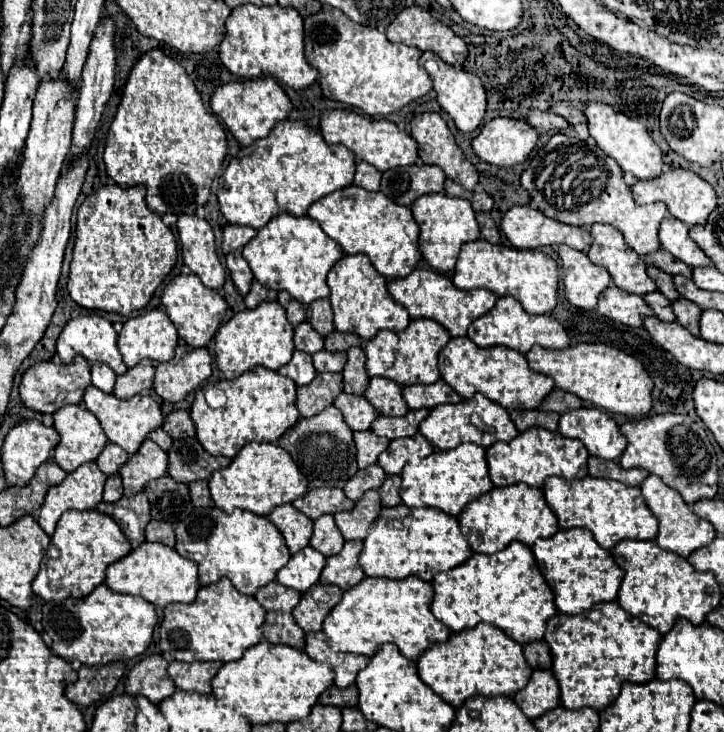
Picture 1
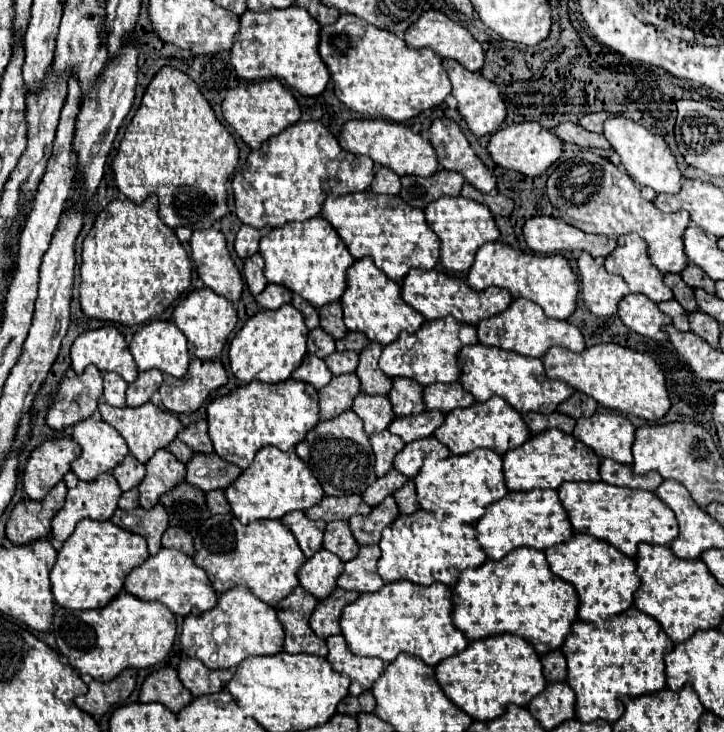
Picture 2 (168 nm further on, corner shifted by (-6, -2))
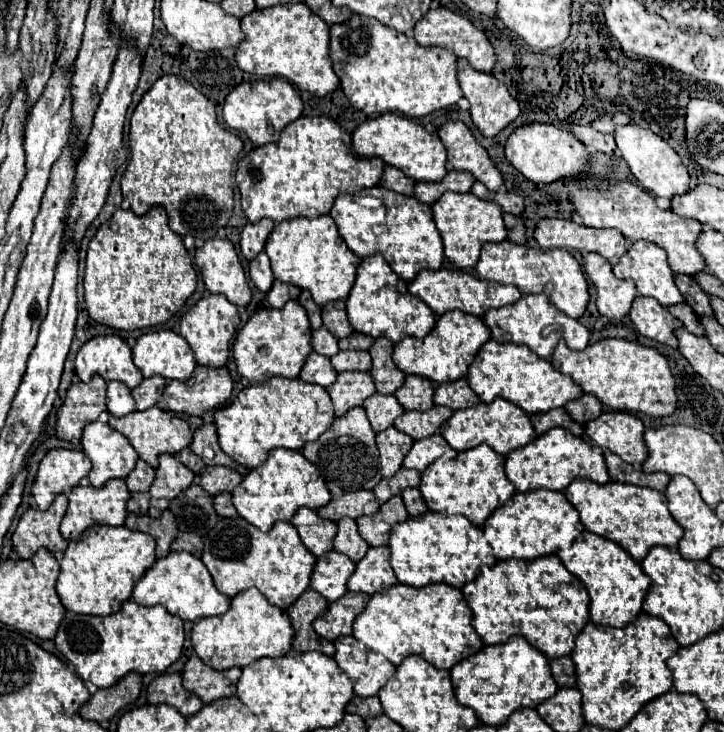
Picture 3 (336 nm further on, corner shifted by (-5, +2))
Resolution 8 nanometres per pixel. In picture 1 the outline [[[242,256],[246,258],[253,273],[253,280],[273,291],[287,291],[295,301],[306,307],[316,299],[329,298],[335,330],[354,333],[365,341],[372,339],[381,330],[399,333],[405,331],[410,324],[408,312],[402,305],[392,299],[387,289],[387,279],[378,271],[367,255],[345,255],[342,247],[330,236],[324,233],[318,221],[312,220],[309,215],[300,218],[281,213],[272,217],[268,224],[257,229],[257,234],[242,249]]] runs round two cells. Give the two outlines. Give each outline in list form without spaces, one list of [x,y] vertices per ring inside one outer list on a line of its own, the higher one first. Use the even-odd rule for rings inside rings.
[[[286,213],[272,217],[242,249],[253,280],[276,292],[287,291],[304,307],[316,299],[329,298],[328,272],[344,255],[342,247],[307,214],[300,218]]]
[[[344,255],[328,272],[329,301],[333,312],[335,330],[354,333],[365,341],[381,330],[399,333],[410,324],[408,312],[392,299],[387,289],[387,279],[378,271],[367,255]]]

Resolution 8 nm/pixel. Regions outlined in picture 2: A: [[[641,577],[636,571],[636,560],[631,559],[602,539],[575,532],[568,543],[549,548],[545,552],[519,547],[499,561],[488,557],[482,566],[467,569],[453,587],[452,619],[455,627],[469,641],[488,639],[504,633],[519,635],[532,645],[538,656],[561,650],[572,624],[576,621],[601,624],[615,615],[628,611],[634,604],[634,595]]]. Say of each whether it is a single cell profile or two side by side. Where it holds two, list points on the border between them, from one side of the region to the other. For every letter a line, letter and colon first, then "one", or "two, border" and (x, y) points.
A: two, border (545, 552), (549, 568), (567, 580), (576, 591), (578, 596), (578, 620)

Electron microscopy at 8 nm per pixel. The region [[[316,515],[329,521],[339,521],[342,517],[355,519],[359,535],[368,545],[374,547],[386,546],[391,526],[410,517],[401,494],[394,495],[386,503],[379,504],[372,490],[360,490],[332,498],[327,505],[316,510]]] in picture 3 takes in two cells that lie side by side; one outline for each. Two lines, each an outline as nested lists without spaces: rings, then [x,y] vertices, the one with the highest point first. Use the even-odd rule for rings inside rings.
[[[360,490],[332,498],[327,505],[316,510],[316,515],[329,521],[339,521],[342,517],[356,520],[361,516],[375,515],[379,507],[372,490]]]
[[[401,494],[390,497],[386,503],[380,504],[375,515],[361,516],[356,519],[359,535],[370,546],[386,546],[388,531],[395,523],[409,518]]]

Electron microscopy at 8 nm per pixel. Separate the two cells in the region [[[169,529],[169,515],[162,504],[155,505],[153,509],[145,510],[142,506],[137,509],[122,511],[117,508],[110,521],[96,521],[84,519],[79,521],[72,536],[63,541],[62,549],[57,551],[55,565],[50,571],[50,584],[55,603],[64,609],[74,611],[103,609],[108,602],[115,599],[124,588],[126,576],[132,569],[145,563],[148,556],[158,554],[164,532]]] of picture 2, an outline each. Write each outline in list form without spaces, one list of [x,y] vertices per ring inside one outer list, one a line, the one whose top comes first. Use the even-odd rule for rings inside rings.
[[[162,504],[155,505],[153,509],[145,510],[142,506],[137,509],[117,511],[112,515],[112,523],[121,529],[142,535],[147,541],[149,556],[158,554],[164,532],[169,529],[169,515]]]
[[[112,520],[79,521],[72,536],[63,542],[49,579],[55,603],[74,611],[103,609],[123,591],[130,571],[140,567],[149,556],[147,541],[142,535],[121,529]]]

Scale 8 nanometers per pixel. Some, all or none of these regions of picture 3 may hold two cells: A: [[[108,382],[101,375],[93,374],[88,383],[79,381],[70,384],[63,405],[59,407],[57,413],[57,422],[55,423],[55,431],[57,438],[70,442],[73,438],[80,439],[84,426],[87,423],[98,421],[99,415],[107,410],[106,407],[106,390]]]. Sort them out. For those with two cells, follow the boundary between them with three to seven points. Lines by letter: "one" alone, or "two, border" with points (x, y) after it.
A: one

